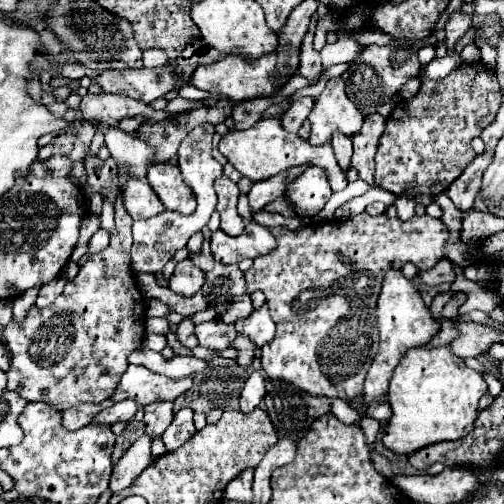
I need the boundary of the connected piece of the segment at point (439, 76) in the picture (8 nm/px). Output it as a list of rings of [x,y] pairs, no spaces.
[[[447,54],[445,58],[435,58],[431,60],[425,68],[423,68],[423,78],[429,78],[429,80],[443,80],[445,76],[449,76],[455,68],[459,68],[461,64],[461,58],[459,54]]]

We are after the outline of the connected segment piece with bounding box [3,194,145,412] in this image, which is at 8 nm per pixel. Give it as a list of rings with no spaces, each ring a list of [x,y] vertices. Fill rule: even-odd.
[[[121,194],[115,202],[115,224],[117,232],[111,236],[107,250],[93,254],[81,268],[75,280],[65,284],[63,294],[49,306],[33,306],[23,322],[11,322],[3,330],[3,342],[11,352],[11,366],[7,370],[7,388],[17,392],[29,402],[45,402],[51,408],[63,412],[81,402],[101,402],[107,400],[115,386],[119,384],[121,374],[127,370],[129,354],[137,350],[145,336],[145,298],[137,288],[137,282],[131,274],[131,216],[123,208]]]

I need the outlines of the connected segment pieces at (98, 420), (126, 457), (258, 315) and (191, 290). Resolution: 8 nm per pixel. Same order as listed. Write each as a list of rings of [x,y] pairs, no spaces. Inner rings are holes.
[[[121,400],[121,402],[115,402],[111,408],[99,412],[97,416],[93,416],[93,424],[115,424],[115,422],[127,422],[127,420],[133,420],[135,412],[137,412],[139,404],[133,402],[133,400]]]
[[[143,434],[137,442],[133,442],[133,446],[123,454],[123,458],[115,464],[113,474],[111,474],[111,492],[119,492],[123,488],[127,488],[127,484],[131,484],[135,480],[135,476],[139,476],[141,468],[147,468],[153,460],[151,456],[151,440],[155,436]]]
[[[263,304],[259,310],[255,310],[249,318],[235,322],[235,328],[239,334],[245,334],[247,338],[251,338],[251,342],[257,346],[271,342],[275,336],[275,322],[269,316],[267,304]]]
[[[185,258],[177,264],[173,276],[169,278],[169,288],[179,296],[193,296],[201,290],[205,282],[203,272],[193,264],[191,258]]]

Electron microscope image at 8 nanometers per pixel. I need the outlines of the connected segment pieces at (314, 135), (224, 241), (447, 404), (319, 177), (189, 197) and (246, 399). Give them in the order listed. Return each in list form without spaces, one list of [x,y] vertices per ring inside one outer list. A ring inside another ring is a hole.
[[[333,78],[327,82],[321,96],[315,100],[315,108],[309,114],[311,122],[311,144],[323,144],[331,140],[333,132],[343,132],[347,136],[353,136],[361,130],[363,114],[357,110],[357,106],[347,98],[345,82],[339,78]]]
[[[249,220],[239,236],[227,236],[225,232],[217,230],[211,236],[211,252],[213,258],[221,264],[239,264],[245,258],[255,260],[257,256],[265,256],[273,252],[277,246],[275,236],[267,226],[261,226]]]
[[[447,346],[411,348],[397,364],[389,380],[389,404],[393,416],[385,426],[383,444],[397,454],[411,454],[443,440],[459,440],[473,430],[477,402],[487,394],[481,372],[465,366]]]
[[[309,166],[301,176],[297,176],[285,190],[285,198],[299,218],[311,218],[323,210],[325,202],[331,198],[331,188],[327,172],[319,166]]]
[[[173,162],[153,164],[147,172],[147,180],[167,210],[175,210],[179,214],[195,212],[195,196],[183,184],[177,164]]]
[[[257,370],[249,376],[249,380],[245,380],[245,388],[241,390],[239,408],[243,412],[251,412],[253,408],[257,408],[261,404],[263,396],[265,396],[265,376]]]

